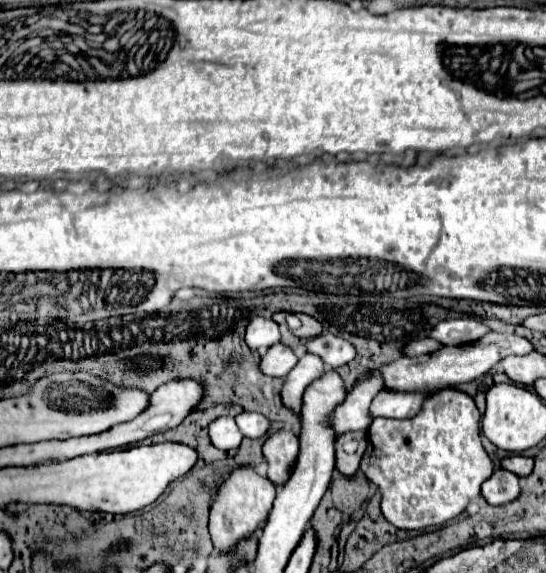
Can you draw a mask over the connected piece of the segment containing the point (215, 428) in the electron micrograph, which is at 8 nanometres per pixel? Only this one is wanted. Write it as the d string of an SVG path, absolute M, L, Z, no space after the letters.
M219 417L209 425L209 437L211 443L217 449L229 451L229 449L237 449L243 441L243 435L239 431L239 427L235 425L233 417Z

